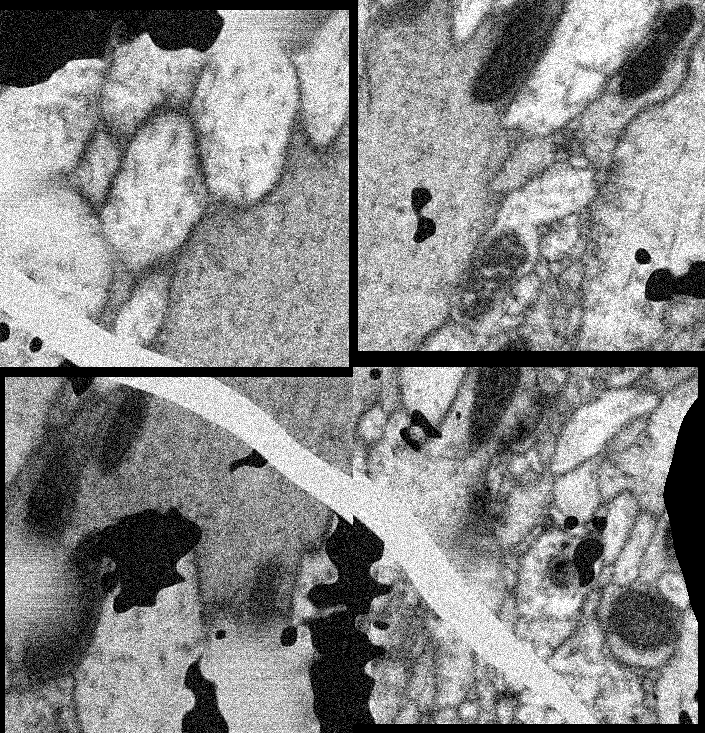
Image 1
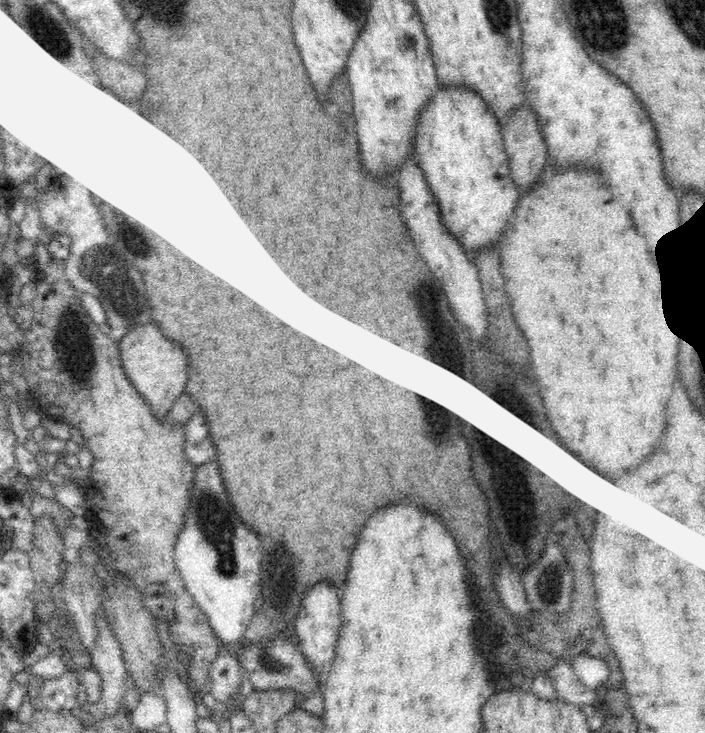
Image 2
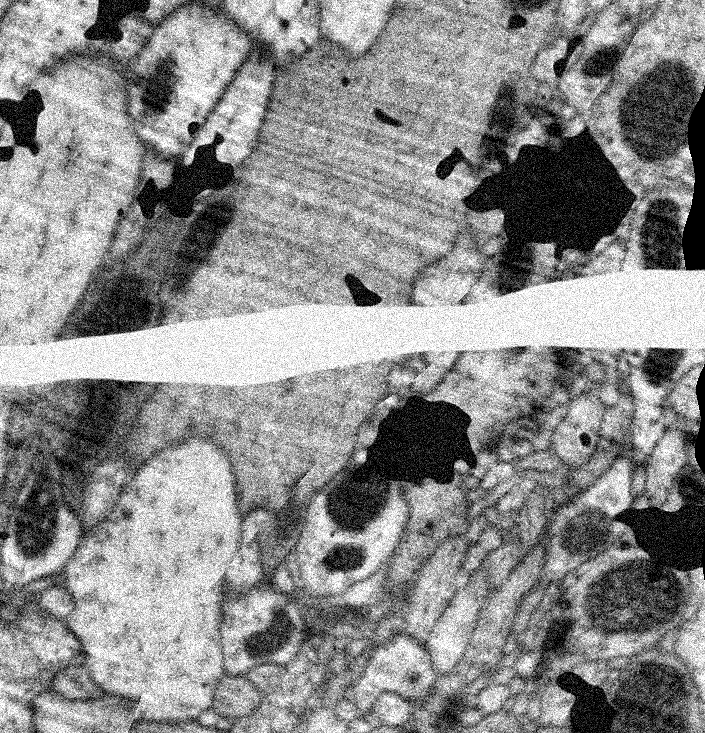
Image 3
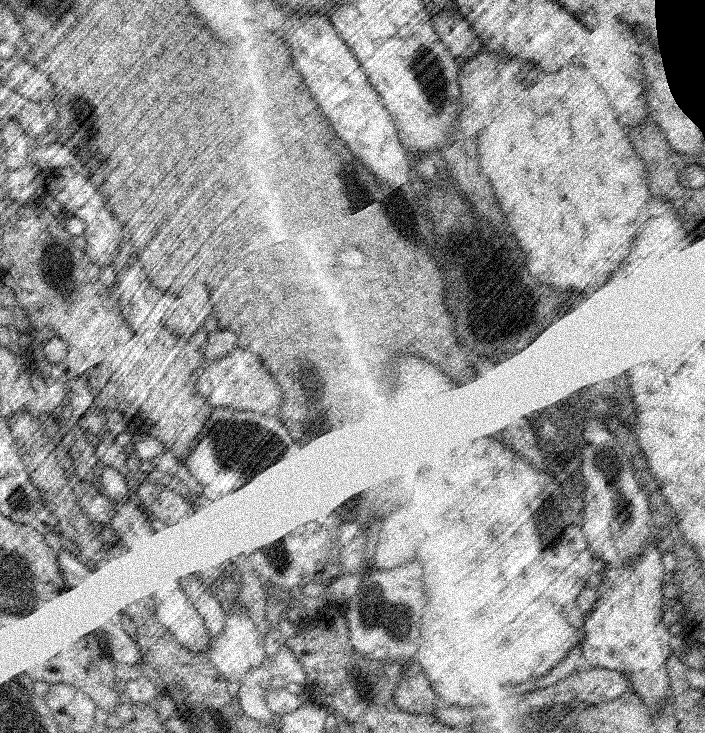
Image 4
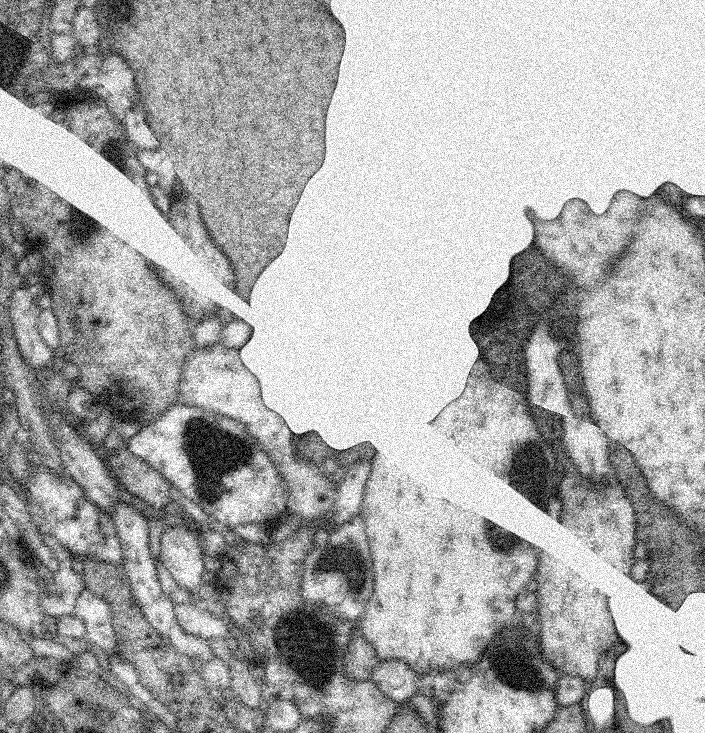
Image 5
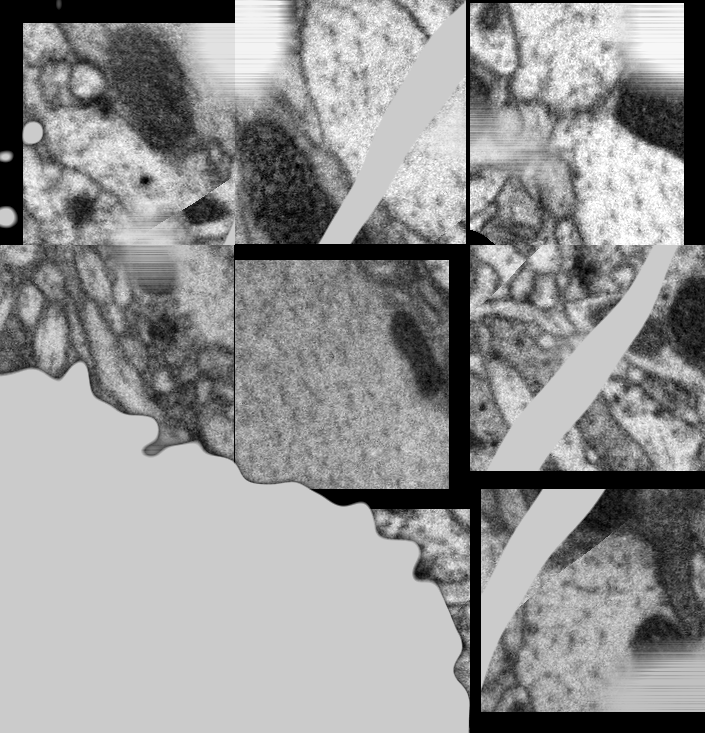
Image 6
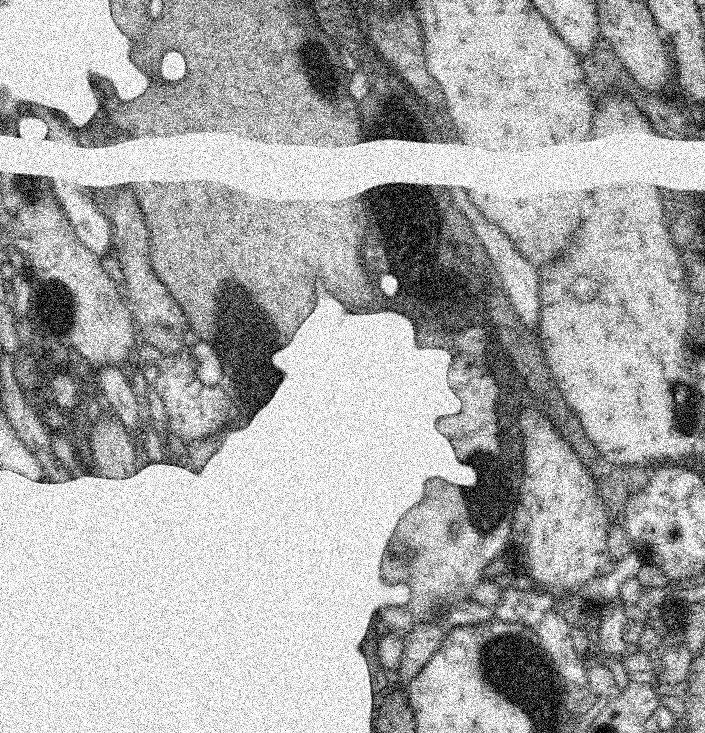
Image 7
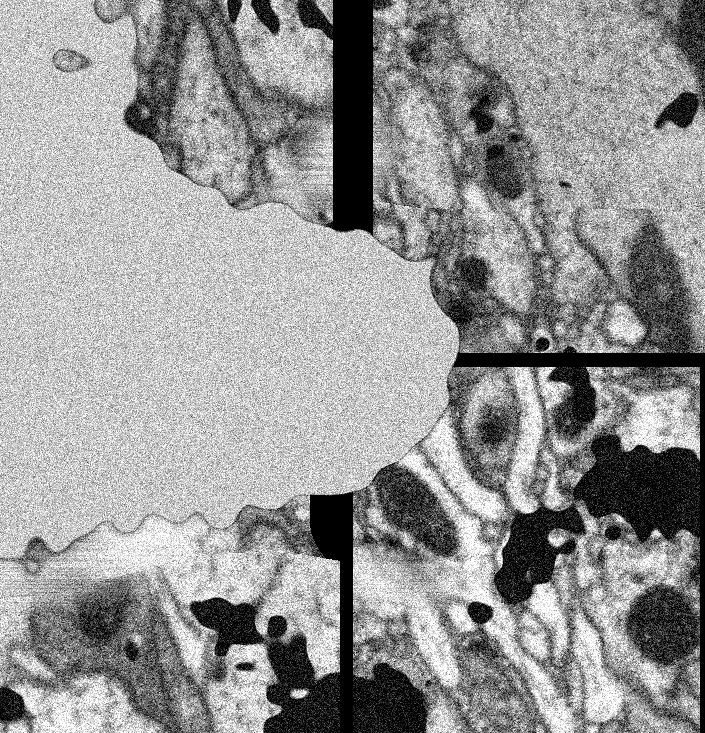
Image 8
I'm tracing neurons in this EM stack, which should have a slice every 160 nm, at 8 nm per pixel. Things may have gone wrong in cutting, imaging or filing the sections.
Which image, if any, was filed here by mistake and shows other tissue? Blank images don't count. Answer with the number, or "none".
none

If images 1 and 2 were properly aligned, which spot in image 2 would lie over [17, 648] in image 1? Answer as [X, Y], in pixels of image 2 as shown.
[537, 689]

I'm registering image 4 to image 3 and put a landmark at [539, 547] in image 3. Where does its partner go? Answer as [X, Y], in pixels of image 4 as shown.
[82, 527]

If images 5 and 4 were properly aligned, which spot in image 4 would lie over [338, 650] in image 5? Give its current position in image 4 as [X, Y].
[398, 671]

